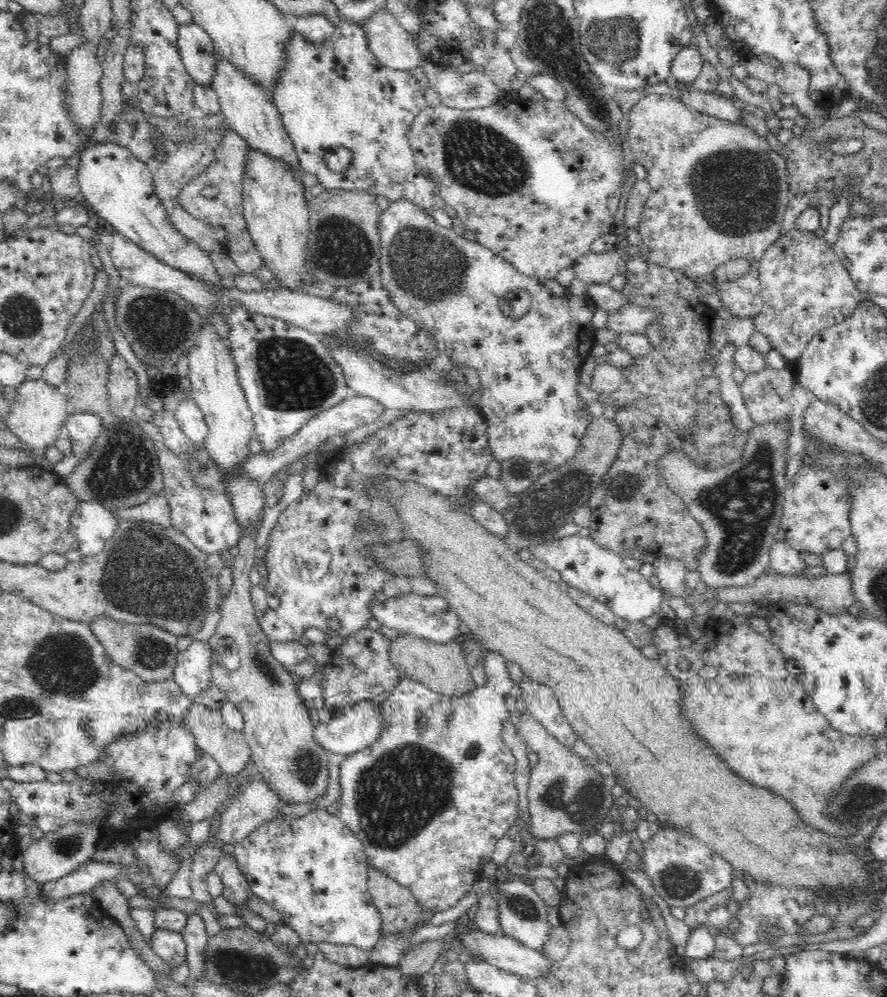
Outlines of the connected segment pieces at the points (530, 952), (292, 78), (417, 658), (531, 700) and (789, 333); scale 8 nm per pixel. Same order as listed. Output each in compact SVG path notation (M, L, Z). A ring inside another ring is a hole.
M478 928L471 931L467 934L458 933L457 936L472 956L516 974L522 980L538 981L538 978L544 976L544 972L550 972L552 968L552 959L548 959L540 951L519 944L514 938L486 934Z
M342 18L337 34L319 44L309 43L294 30L286 50L284 72L280 74L278 84L274 84L272 101L278 107L284 128L294 143L299 166L304 172L316 176L322 187L363 191L385 196L390 202L402 199L424 208L429 214L435 211L436 184L415 163L407 135L413 120L427 107L424 88L409 71L388 68L376 59L368 47L368 37L361 24ZM338 146L352 152L352 162L344 172L333 172L324 162L324 154Z
M404 634L390 642L392 665L406 677L424 684L430 691L443 693L446 697L462 697L477 687L462 651L460 639L447 643L436 643L414 635Z
M526 676L518 684L518 688L522 691L522 699L526 701L527 711L532 714L532 717L560 743L566 747L573 747L580 736L562 714L562 707L555 698L552 688L533 682Z
M792 229L774 242L759 264L759 283L763 310L754 317L755 331L766 336L793 371L808 342L820 331L844 322L864 299L820 232Z

